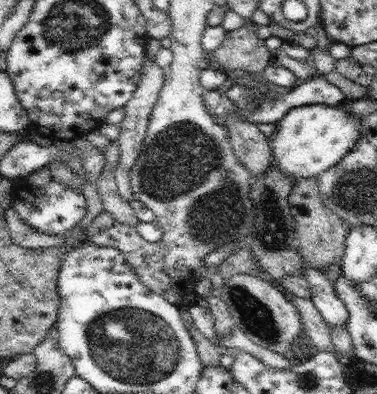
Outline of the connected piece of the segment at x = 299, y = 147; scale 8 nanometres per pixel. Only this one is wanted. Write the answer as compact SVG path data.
M342 102L336 106L316 103L291 108L276 125L276 132L268 138L275 164L282 173L294 177L295 180L317 177L326 172L326 169L336 166L360 138L358 117L342 108Z

